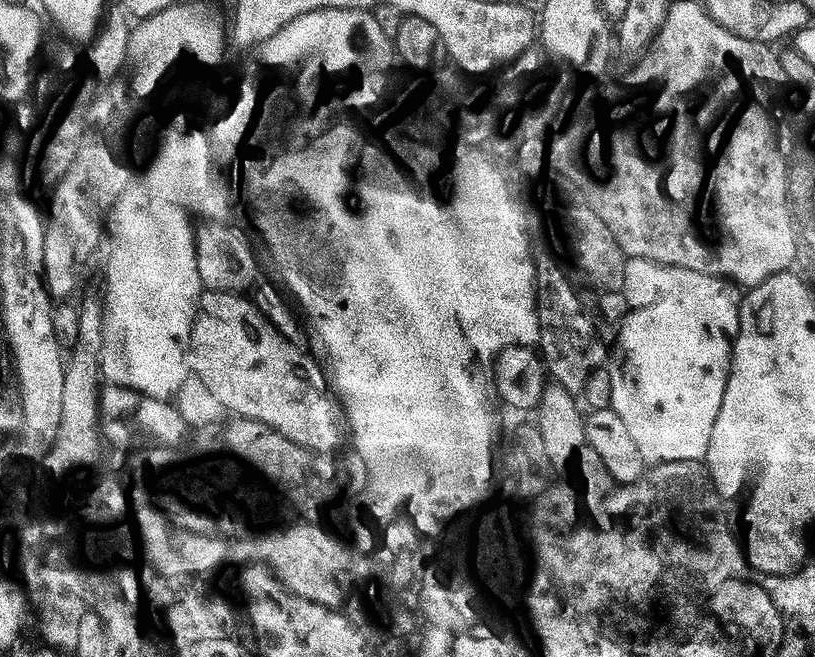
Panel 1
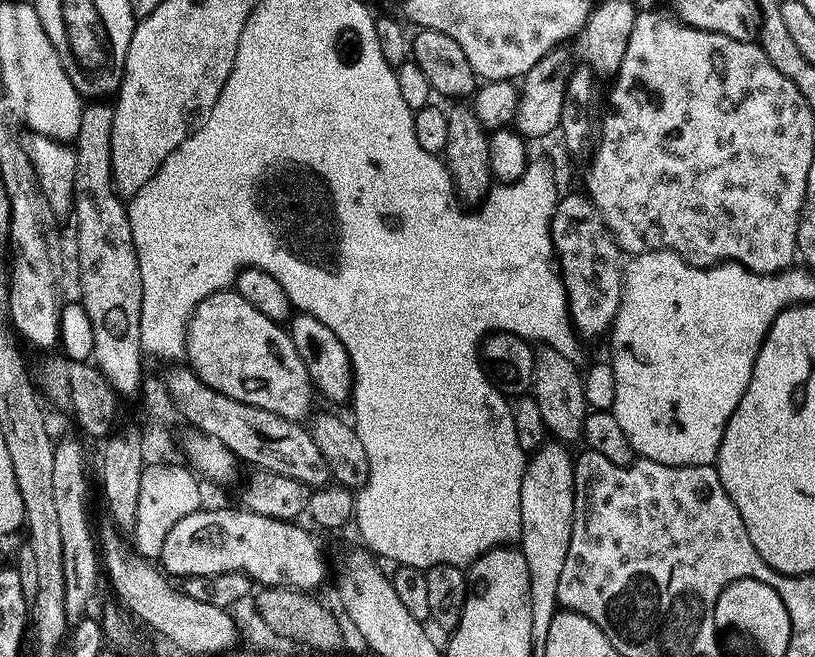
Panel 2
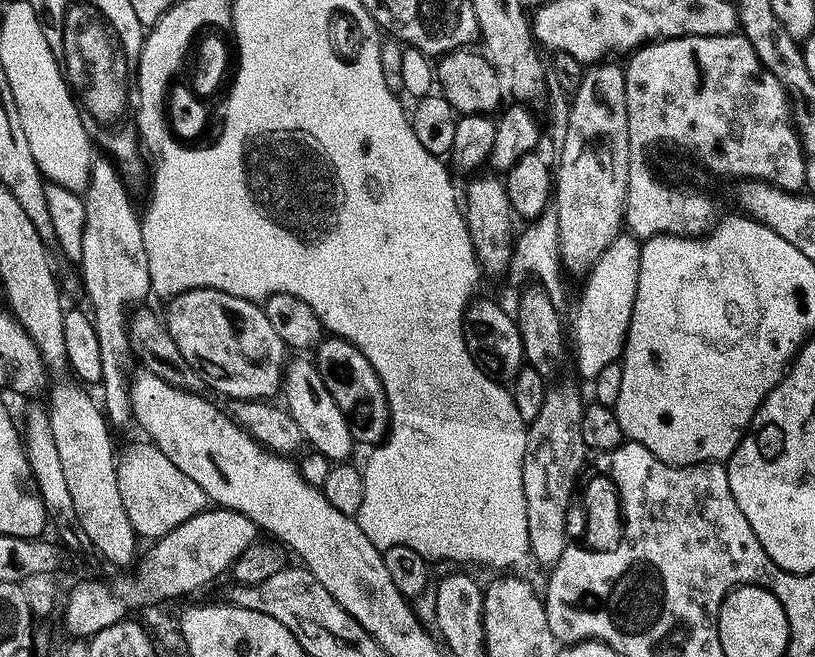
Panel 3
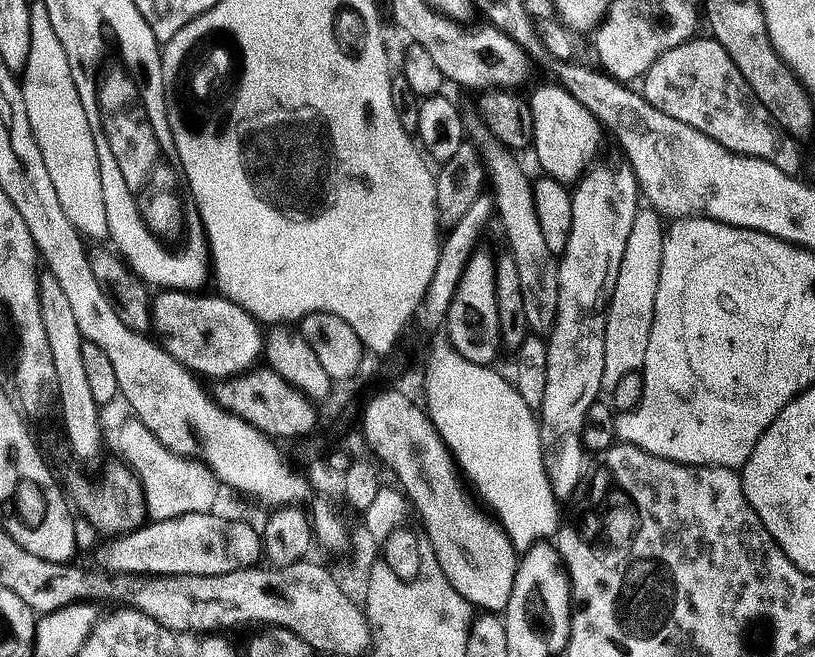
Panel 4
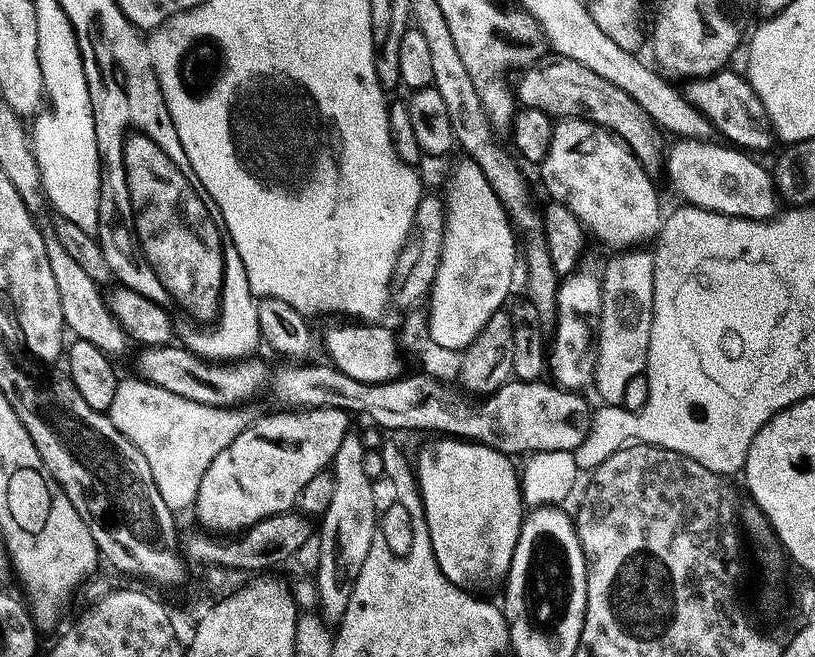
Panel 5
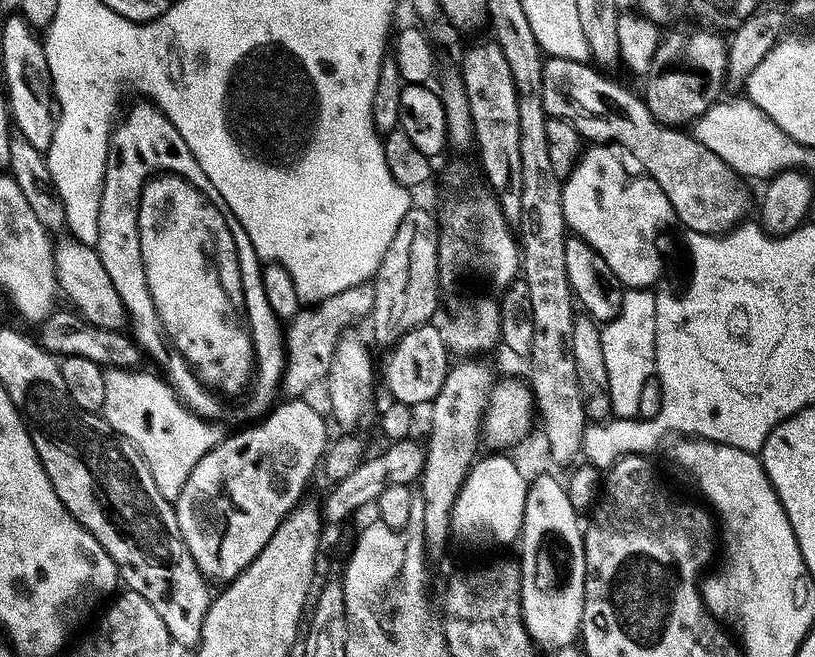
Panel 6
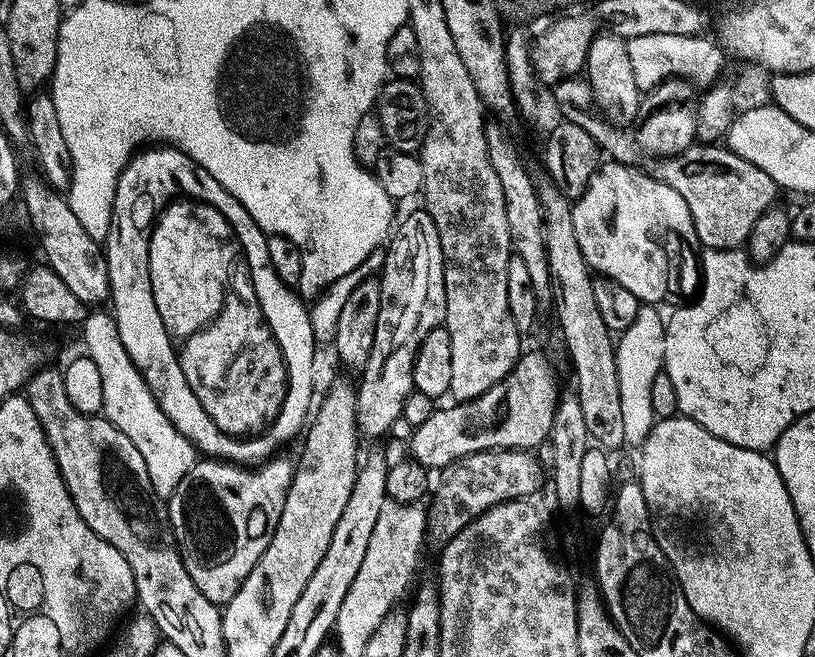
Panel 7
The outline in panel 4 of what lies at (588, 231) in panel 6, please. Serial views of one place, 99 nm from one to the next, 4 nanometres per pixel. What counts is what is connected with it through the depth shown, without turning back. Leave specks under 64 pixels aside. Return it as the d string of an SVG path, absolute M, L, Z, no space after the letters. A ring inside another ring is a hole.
M553 86L553 88L544 88L536 97L531 97L530 103L536 127L534 153L536 152L537 158L544 163L544 168L548 171L545 173L559 181L567 181L568 172L566 169L560 168L559 160L570 171L576 172L575 174L587 172L593 161L597 159L595 156L600 152L602 125L592 115L591 110L584 105L583 100L574 98L559 86ZM567 132L572 136L567 136ZM567 147L572 149L568 152Z

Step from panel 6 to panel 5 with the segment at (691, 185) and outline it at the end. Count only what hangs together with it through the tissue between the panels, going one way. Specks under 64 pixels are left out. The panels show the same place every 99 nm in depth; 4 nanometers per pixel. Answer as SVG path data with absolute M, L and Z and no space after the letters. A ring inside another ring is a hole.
M553 55L551 59L541 59L539 64L527 69L519 77L519 103L524 108L542 110L553 118L586 120L597 128L605 128L627 144L649 174L656 174L659 168L661 171L666 160L665 137L661 129L652 123L650 114L646 114L646 110L642 110L642 106L638 106L638 102L634 102L634 98L626 94L626 90L618 90L618 86L614 86L614 82L606 82L606 78L598 78L598 74L594 74L594 70L586 70L582 62L557 55Z

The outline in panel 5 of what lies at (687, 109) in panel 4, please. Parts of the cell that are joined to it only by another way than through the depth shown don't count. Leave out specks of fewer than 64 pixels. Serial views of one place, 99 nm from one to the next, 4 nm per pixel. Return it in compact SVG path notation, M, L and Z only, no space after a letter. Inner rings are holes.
M725 70L706 80L691 81L687 85L688 90L686 88L686 99L712 123L713 129L719 135L721 132L728 139L725 141L737 149L749 154L768 152L778 144L778 137L772 130L772 123L766 114L766 106L762 106L762 98L758 98L758 94L747 79L741 73L739 76L732 71Z

